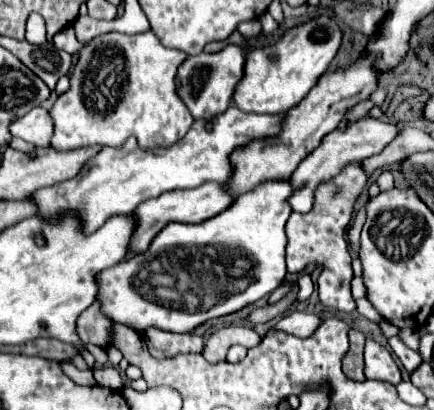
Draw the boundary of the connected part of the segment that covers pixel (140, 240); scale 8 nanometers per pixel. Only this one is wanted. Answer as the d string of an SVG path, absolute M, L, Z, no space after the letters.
M208 181L196 189L176 189L176 191L168 191L162 193L156 199L148 199L144 203L138 205L136 209L136 217L140 217L140 225L136 227L136 237L132 237L132 249L130 251L146 251L152 243L152 239L172 221L180 221L180 223L202 223L210 217L216 217L218 213L226 211L230 205L234 203L234 197L228 193L224 183L216 183L216 181Z

